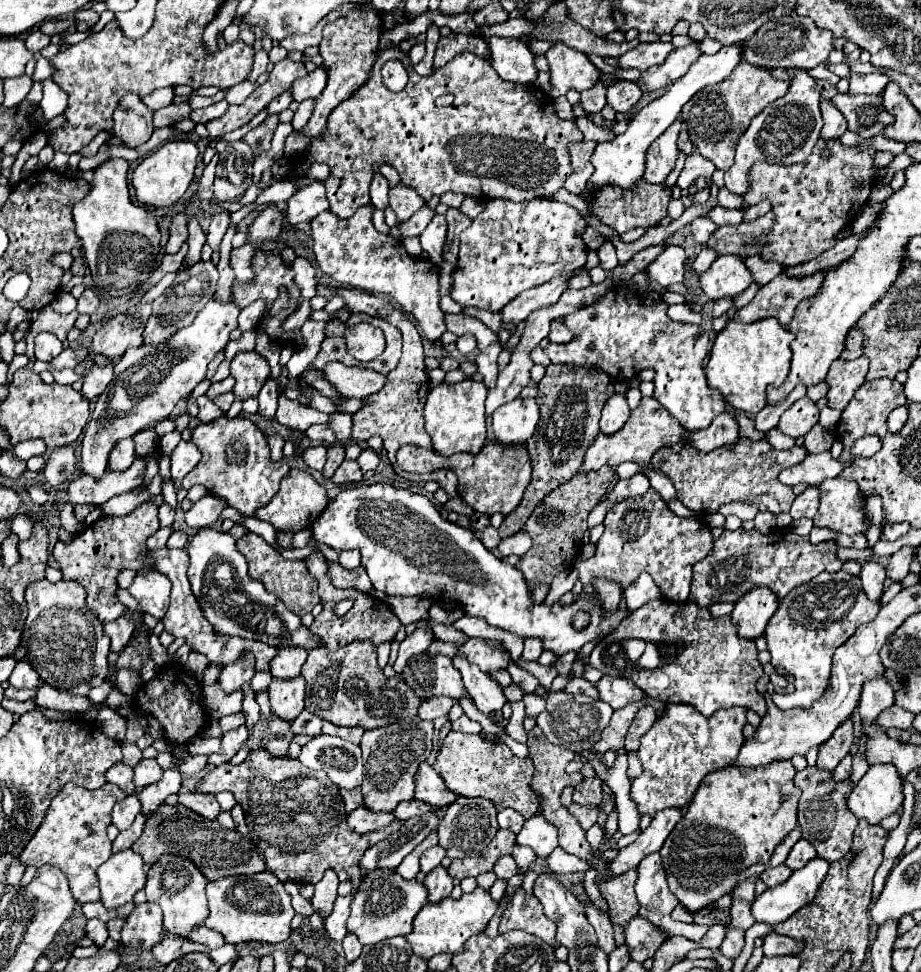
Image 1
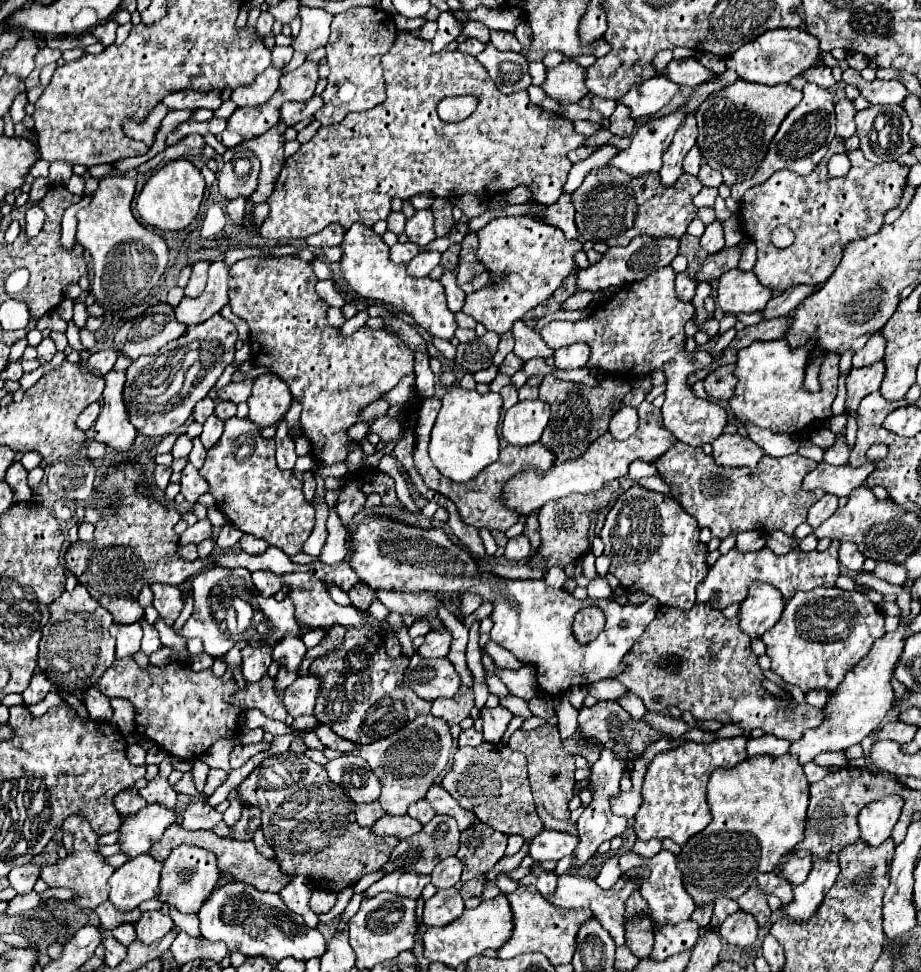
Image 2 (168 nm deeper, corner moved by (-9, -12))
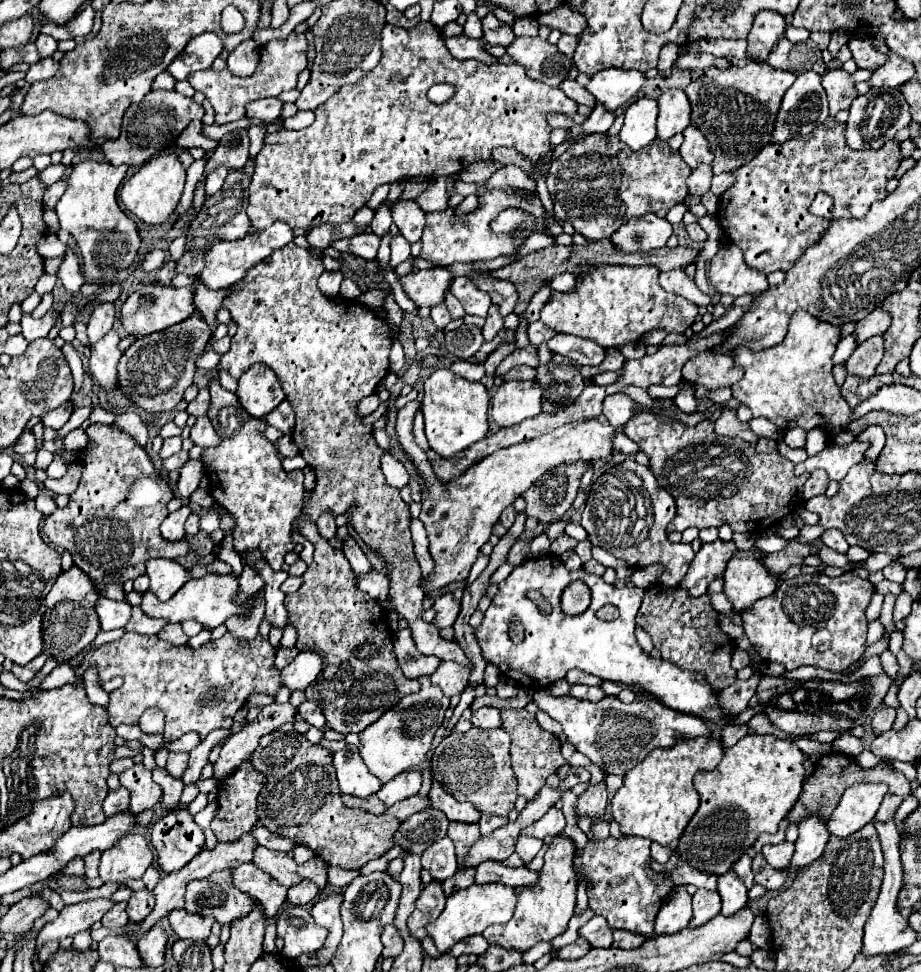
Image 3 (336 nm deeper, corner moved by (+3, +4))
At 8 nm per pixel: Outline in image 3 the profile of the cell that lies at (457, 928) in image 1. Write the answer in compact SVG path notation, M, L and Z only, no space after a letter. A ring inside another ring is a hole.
M474 884L466 890L458 890L446 900L444 912L436 918L436 922L428 924L428 934L434 938L438 952L448 952L456 942L466 936L482 934L492 924L506 924L516 908L516 894L512 888L502 884Z

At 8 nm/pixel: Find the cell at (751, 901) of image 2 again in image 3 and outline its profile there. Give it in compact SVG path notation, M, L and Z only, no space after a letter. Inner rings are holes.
M744 854L744 856L740 856L740 860L732 866L734 868L734 872L744 880L744 884L750 888L752 884L754 884L754 880L752 880L752 854Z

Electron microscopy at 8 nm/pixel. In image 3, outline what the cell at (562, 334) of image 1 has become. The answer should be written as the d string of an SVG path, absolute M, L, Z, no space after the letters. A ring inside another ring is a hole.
M556 334L552 340L548 340L548 348L580 366L600 366L606 356L606 350L598 344L592 344L592 340L584 340L570 334Z

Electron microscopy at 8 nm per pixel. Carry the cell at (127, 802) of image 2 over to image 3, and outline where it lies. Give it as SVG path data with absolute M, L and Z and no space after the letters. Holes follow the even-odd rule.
M120 788L116 792L108 792L108 796L102 802L104 816L110 818L110 816L114 816L118 812L128 810L128 804L130 804L130 796L128 796L128 790L126 788Z

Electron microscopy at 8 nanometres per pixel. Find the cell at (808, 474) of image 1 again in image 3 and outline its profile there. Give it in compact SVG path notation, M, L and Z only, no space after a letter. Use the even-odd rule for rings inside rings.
M854 440L846 446L826 446L816 456L810 456L804 462L800 462L794 472L796 476L800 476L804 472L822 468L828 472L830 480L840 482L848 474L848 470L864 458L864 452L868 450L868 446L870 446L868 442L860 442L860 440Z

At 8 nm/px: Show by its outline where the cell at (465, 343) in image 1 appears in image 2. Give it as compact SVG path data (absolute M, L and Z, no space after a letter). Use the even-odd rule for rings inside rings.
M486 332L482 338L476 338L468 344L460 344L458 354L456 354L456 362L472 374L478 372L478 370L490 368L492 366L492 356L496 354L498 342L500 342L498 334Z

